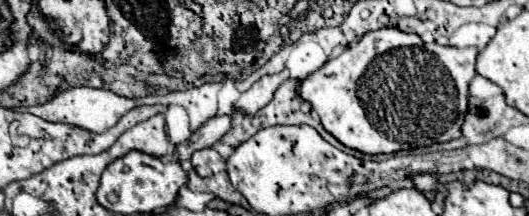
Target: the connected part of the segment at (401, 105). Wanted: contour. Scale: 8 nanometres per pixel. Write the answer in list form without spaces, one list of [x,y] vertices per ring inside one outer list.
[[[395,28],[367,32],[355,46],[305,78],[299,94],[311,102],[323,128],[347,148],[363,154],[427,148],[461,136],[477,54],[477,48],[427,44],[417,34]]]

